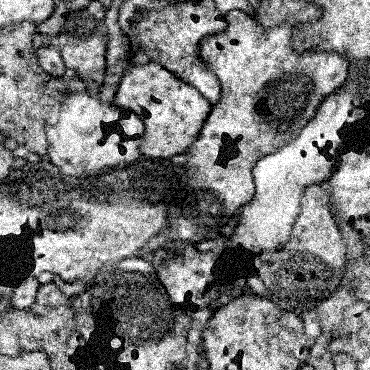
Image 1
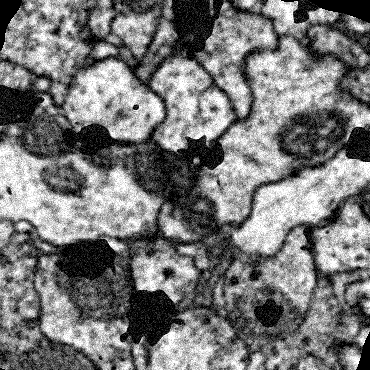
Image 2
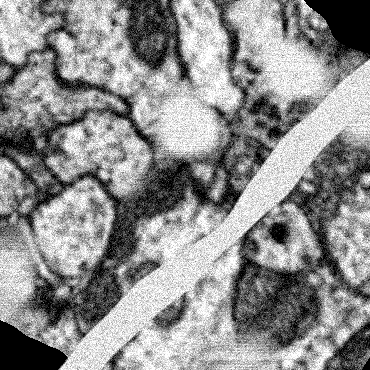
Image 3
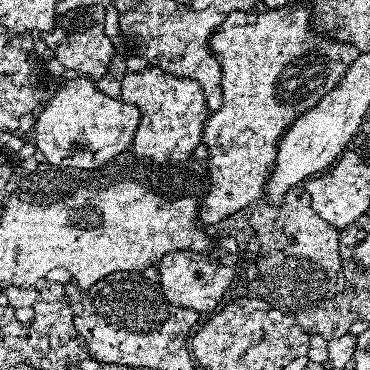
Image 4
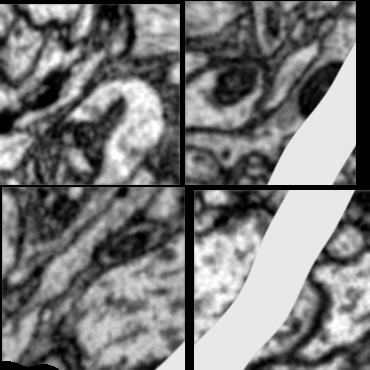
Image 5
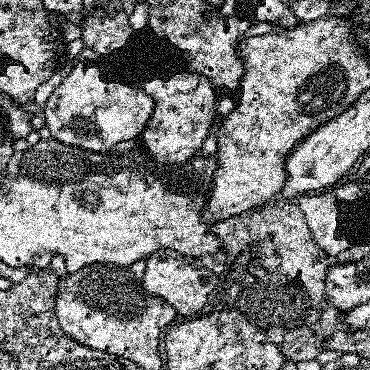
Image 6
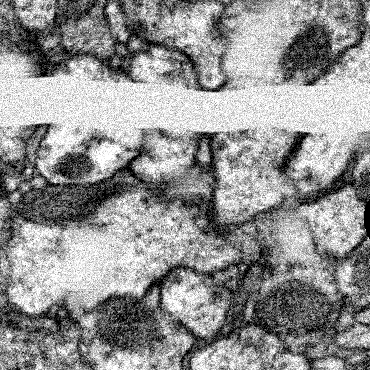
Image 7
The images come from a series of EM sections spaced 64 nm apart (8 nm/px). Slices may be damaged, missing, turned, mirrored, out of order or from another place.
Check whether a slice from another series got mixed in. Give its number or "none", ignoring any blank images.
5

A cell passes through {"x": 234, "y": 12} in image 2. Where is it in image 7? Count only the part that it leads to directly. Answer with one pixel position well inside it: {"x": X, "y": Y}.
{"x": 157, "y": 11}

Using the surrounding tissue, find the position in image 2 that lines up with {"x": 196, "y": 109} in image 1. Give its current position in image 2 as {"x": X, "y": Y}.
{"x": 221, "y": 117}

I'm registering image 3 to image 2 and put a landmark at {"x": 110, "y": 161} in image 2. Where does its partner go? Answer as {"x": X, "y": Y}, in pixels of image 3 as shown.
{"x": 133, "y": 240}

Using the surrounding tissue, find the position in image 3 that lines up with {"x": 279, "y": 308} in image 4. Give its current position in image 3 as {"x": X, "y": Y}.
{"x": 351, "y": 182}

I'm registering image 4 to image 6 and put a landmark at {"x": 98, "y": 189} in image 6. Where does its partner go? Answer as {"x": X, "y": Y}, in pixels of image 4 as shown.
{"x": 100, "y": 203}

